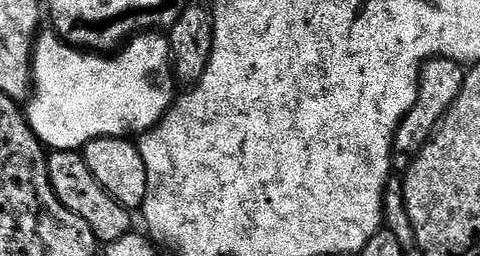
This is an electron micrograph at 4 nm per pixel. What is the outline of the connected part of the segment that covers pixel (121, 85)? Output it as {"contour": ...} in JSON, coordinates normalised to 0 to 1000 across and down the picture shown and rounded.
{"contour":[[[302,125],[292,141],[279,145],[273,164],[273,176],[277,176],[277,211],[265,215],[254,242],[242,242],[240,230],[227,227],[235,219],[213,219],[202,203],[179,203],[175,191],[146,172],[125,129],[79,129],[69,191],[69,328],[65,340],[65,387],[56,406],[60,410],[60,430],[56,414],[56,457],[60,492],[69,504],[69,527],[85,551],[88,570],[110,594],[123,586],[158,586],[169,594],[175,590],[177,566],[181,566],[183,555],[196,555],[208,539],[256,539],[263,531],[279,531],[277,523],[294,531],[338,488],[340,465],[346,457],[342,445],[360,414],[360,273],[352,262],[352,164],[335,133],[342,129]]]}

